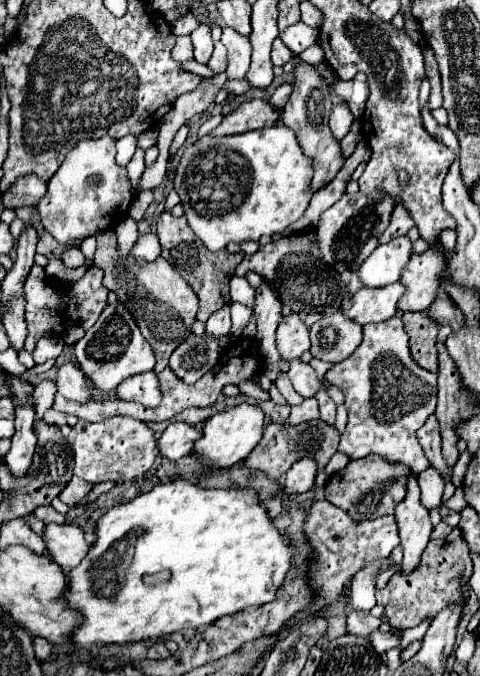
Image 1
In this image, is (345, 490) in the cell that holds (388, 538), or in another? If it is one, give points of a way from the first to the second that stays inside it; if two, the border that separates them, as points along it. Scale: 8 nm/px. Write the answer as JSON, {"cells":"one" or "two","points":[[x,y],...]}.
{"cells":"two","points":[[324,498],[334,504],[334,506],[341,508],[357,523],[393,514]]}

